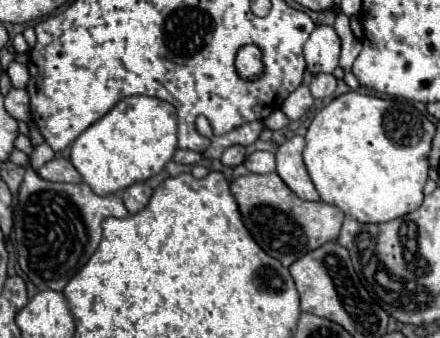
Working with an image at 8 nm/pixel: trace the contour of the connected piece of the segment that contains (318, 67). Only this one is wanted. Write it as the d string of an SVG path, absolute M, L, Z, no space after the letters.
M318 25L304 45L306 71L310 71L312 75L332 73L338 67L338 57L340 37L330 25Z

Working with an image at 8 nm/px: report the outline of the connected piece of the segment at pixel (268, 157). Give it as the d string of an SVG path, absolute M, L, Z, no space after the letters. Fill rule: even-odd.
M256 151L244 161L246 169L252 173L272 173L276 171L276 159L270 151Z

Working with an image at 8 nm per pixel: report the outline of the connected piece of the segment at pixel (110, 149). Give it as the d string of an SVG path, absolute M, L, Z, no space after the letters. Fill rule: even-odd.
M146 95L126 97L72 143L70 161L96 195L118 193L164 169L178 149L176 127L178 117L170 103Z

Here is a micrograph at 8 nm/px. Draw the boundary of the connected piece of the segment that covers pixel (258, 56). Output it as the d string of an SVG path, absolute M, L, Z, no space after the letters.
M244 45L236 55L236 69L244 79L256 79L264 71L262 53L256 45Z

